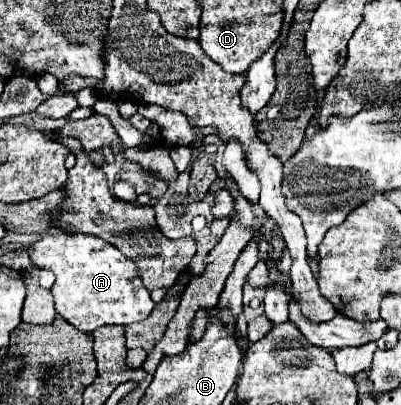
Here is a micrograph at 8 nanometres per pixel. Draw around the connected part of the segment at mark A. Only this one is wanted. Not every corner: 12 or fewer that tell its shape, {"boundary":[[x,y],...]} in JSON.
{"boundary":[[44,236],[56,312],[80,332],[154,310],[134,262],[98,236]]}

